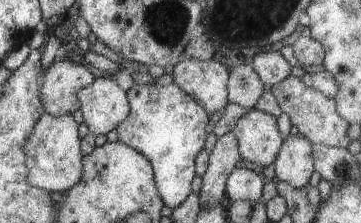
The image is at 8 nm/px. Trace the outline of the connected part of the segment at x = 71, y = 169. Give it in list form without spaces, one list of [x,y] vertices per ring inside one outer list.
[[[45,112],[34,126],[32,135],[25,145],[25,152],[26,165],[29,171],[26,181],[32,187],[50,193],[66,192],[82,179],[80,135],[78,135],[78,123],[74,121],[72,114],[53,117]]]

